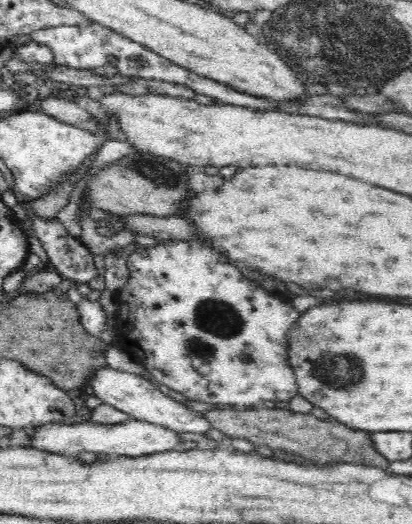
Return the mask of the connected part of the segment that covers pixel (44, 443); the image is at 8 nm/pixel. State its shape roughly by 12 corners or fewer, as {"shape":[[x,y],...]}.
{"shape":[[133,419],[37,427],[51,453],[137,457],[183,450],[179,432]]}

